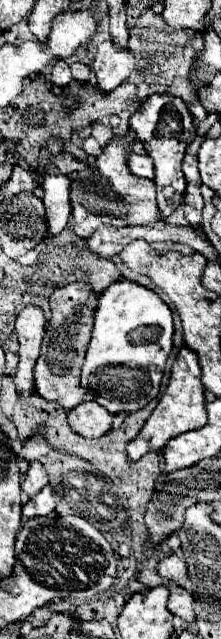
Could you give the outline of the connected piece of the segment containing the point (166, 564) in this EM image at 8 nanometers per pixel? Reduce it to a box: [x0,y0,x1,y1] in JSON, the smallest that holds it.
[158,553,190,585]

